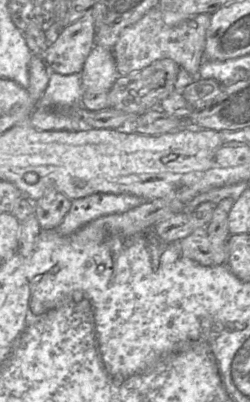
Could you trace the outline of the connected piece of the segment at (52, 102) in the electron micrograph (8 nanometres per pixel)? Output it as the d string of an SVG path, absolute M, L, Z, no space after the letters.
M50 72L48 85L29 117L30 125L42 131L81 131L87 129L78 119L70 117L69 110L81 105L84 87L79 74L62 75Z

